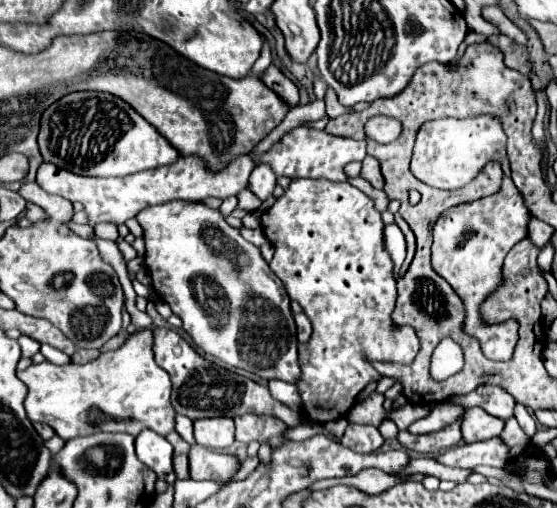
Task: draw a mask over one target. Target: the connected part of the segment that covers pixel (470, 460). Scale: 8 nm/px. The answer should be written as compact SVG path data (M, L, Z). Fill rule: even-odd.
M491 438L483 442L455 446L443 452L437 460L445 466L455 466L455 468L475 468L479 464L505 468L509 462L509 446L505 446L501 438Z

